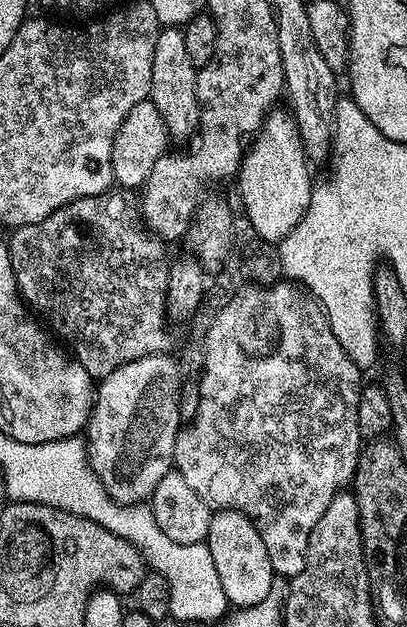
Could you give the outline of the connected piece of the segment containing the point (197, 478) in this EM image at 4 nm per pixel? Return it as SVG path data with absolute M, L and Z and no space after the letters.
M247 284L242 287L238 292L232 294L231 298L224 301L222 305L218 307L219 315L211 322L211 327L207 330L207 342L205 341L204 356L204 368L202 378L200 379L200 412L198 412L195 420L189 425L186 425L183 429L180 429L177 440L175 441L175 461L173 463L174 469L179 471L181 476L185 476L185 481L189 483L189 488L193 488L193 492L197 492L197 496L201 496L201 500L205 500L205 504L211 507L212 511L218 512L221 510L236 510L237 512L244 514L244 516L253 523L257 528L257 532L261 534L261 540L265 540L265 552L269 552L269 560L271 561L271 567L274 573L284 578L284 580L290 580L295 578L305 568L307 563L307 545L309 544L309 536L313 532L313 528L317 524L317 520L321 520L321 516L325 516L325 508L329 508L329 500L333 500L333 496L340 493L343 486L352 481L355 477L355 469L357 468L357 460L359 459L359 452L361 449L361 435L359 432L359 425L357 424L357 400L359 399L359 391L361 389L361 372L353 364L353 360L349 360L349 356L345 352L345 348L341 348L341 344L337 344L337 336L333 336L333 328L329 328L329 320L327 319L327 313L323 310L323 307L307 293L306 290L300 288L295 284L276 284L272 287L256 286Z

